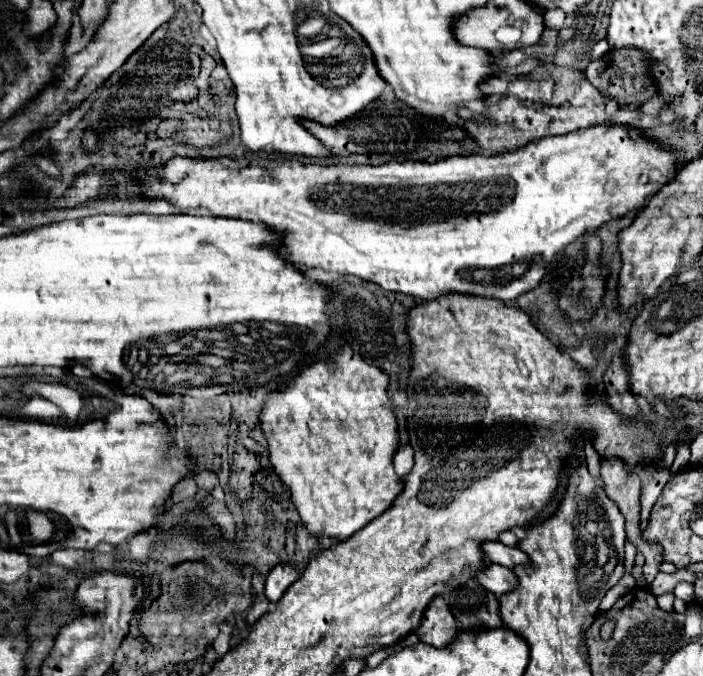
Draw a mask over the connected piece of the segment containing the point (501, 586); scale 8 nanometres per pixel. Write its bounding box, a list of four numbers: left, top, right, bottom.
[476,564,518,596]

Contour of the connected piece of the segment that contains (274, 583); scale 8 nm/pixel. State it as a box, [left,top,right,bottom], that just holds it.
[266,564,300,602]

